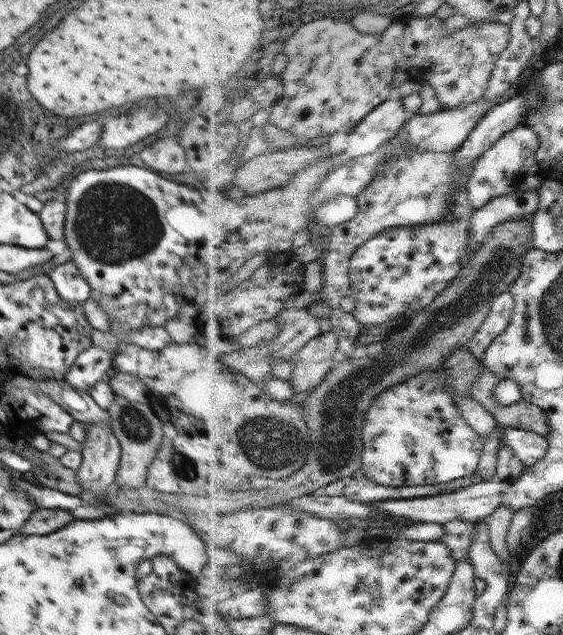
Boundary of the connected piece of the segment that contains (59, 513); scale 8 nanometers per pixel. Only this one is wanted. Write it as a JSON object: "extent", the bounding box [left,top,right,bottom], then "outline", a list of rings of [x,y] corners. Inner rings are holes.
{"extent":[21,507,76,535],"outline":[[[38,507],[23,525],[21,535],[47,535],[75,520],[76,517],[67,510]]]}

